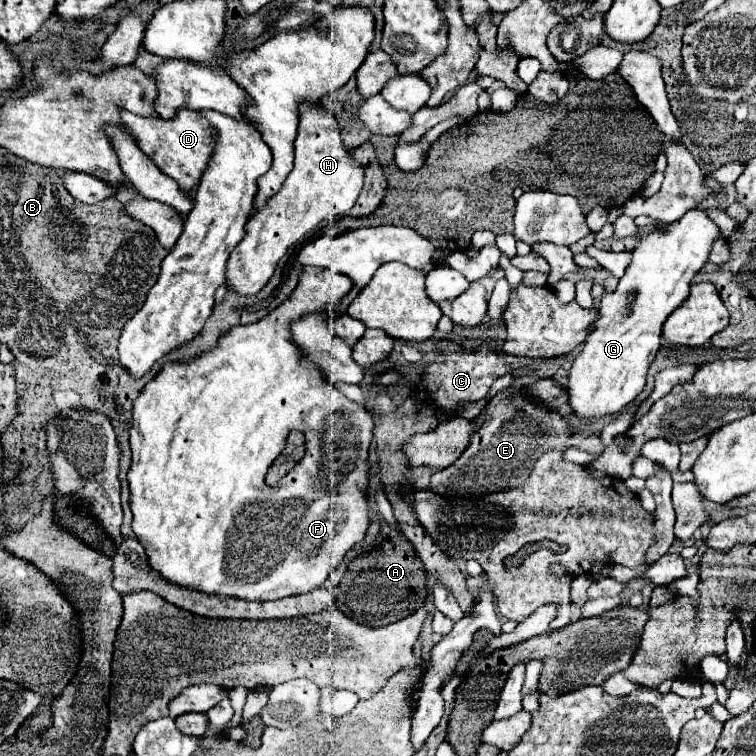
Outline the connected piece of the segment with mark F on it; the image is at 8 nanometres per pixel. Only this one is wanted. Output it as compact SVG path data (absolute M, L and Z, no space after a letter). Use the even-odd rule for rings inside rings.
M304 267L298 287L292 291L292 295L282 305L278 305L268 317L264 317L264 321L258 321L254 325L232 327L226 335L220 337L218 345L214 349L210 349L208 353L204 353L188 363L166 365L150 383L146 383L140 397L134 401L132 415L130 415L132 463L130 463L130 471L126 475L128 483L130 483L130 509L134 515L132 531L134 531L136 539L144 545L148 559L150 559L150 567L156 569L164 579L168 579L176 585L184 585L190 589L198 589L198 591L214 593L214 595L222 595L222 597L238 597L238 599L246 599L246 601L270 601L270 599L308 593L308 591L320 587L326 581L328 573L340 565L340 559L346 555L346 551L350 551L356 543L360 543L364 539L368 525L372 521L370 515L366 513L368 501L366 501L366 493L364 493L364 485L368 489L368 473L370 473L368 449L372 443L372 429L374 429L372 415L366 411L364 405L346 399L332 383L328 383L326 373L316 363L310 363L306 359L304 351L300 349L300 345L296 345L296 341L292 339L292 331L290 331L292 321L296 321L304 315L312 315L312 313L326 311L328 319L334 323L336 317L342 315L340 303L350 293L350 289L352 289L352 281L342 273L334 273L330 269L318 269L318 267ZM292 429L298 429L304 433L306 455L304 455L302 463L298 463L294 467L294 471L288 473L288 477L282 477L276 483L276 487L268 487L264 483L264 475L266 475L268 467L272 465L272 461L282 453L286 437Z

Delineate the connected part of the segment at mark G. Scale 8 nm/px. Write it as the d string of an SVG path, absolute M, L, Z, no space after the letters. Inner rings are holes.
M692 209L682 219L670 223L668 233L662 235L660 231L646 231L640 239L636 239L636 247L632 251L632 261L626 269L626 275L620 279L618 289L612 295L600 299L600 315L584 341L584 349L576 355L572 369L568 371L568 405L580 423L596 423L600 417L616 415L642 393L648 367L654 361L658 349L662 347L662 325L668 315L688 299L690 281L708 261L708 253L718 235L720 231L708 219L708 215L702 209Z

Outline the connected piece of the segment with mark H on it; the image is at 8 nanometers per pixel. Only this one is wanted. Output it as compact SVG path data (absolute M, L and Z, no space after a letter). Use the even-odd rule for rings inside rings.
M320 103L298 105L298 135L294 141L294 169L288 173L282 189L268 199L268 203L254 211L246 225L246 239L230 253L226 265L226 285L228 291L240 295L258 293L272 277L278 261L286 255L286 249L302 239L306 233L314 231L328 217L346 215L364 183L364 165L358 163L350 151L344 149L340 137L340 125L328 109Z

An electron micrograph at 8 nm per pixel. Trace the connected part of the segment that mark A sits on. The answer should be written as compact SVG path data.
M386 521L380 523L380 531L384 537L380 549L376 549L376 553L372 551L370 555L366 553L350 561L348 571L354 573L350 585L338 585L334 589L336 609L366 627L384 627L414 613L420 605L424 605L424 599L428 595L428 575L410 541L406 541L406 537L400 531L394 531Z

